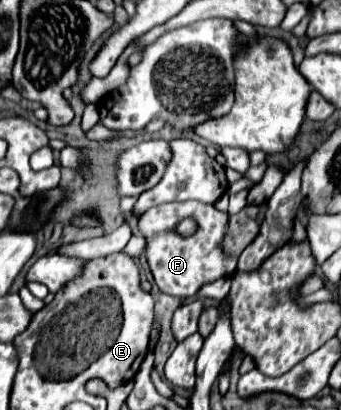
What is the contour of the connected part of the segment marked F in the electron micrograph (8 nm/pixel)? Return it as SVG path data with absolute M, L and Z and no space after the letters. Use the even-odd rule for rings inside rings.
M173 202L163 206L149 208L138 219L138 228L141 234L147 238L147 262L151 268L151 274L155 278L155 284L165 294L177 296L177 298L191 298L195 296L203 286L231 276L237 270L239 256L229 256L223 250L223 240L229 230L229 216L227 212L217 210L211 204L201 202ZM192 216L197 218L197 232L189 238L181 238L179 234L173 234L173 228L183 218Z

